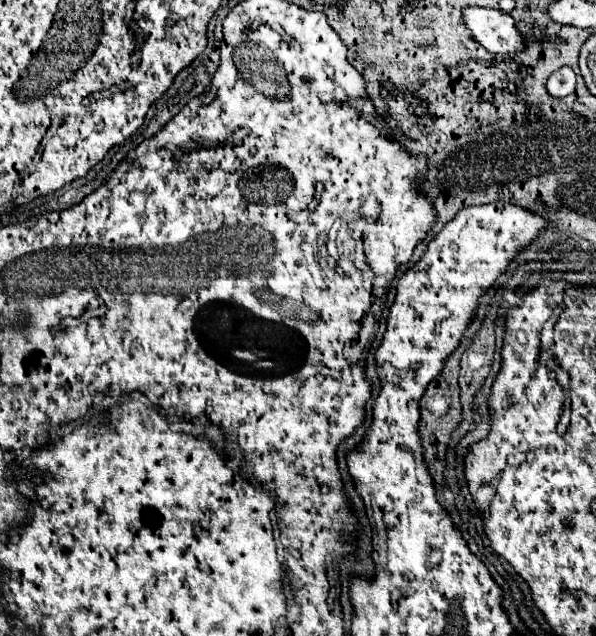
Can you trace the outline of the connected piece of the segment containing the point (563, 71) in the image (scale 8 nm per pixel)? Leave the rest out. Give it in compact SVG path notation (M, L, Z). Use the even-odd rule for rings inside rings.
M560 68L556 74L556 80L546 82L546 90L554 98L564 98L572 94L574 86L576 86L576 74L572 72L572 68Z

